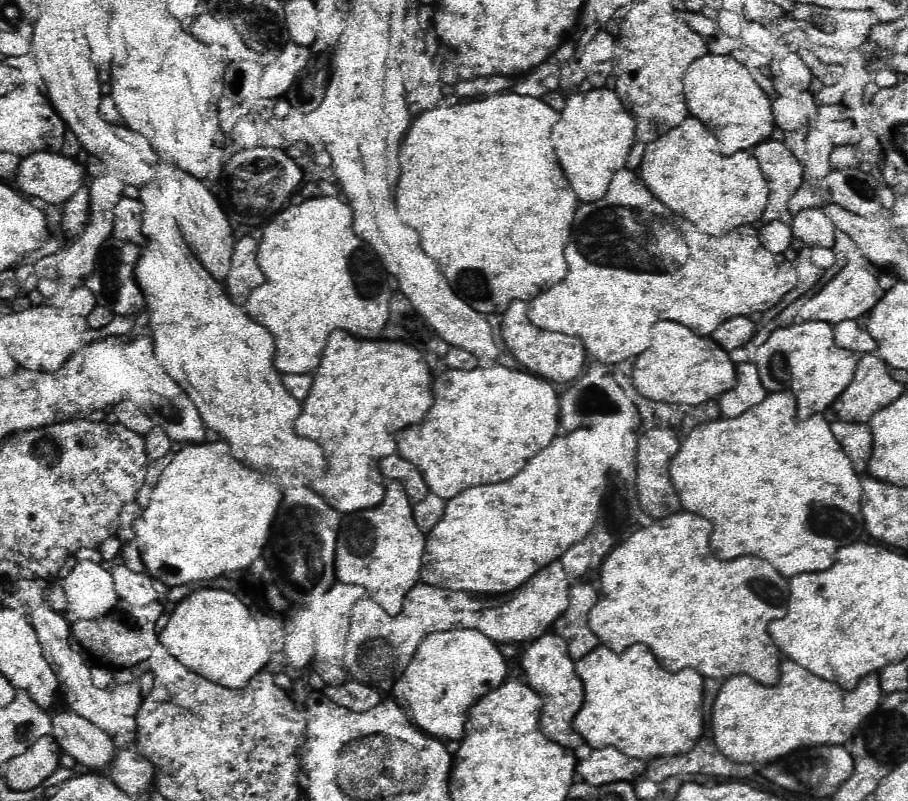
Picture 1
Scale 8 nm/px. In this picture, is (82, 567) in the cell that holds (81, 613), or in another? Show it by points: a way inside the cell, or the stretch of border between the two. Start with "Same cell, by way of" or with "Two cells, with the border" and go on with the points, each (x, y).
Same cell, by way of (84, 590)

